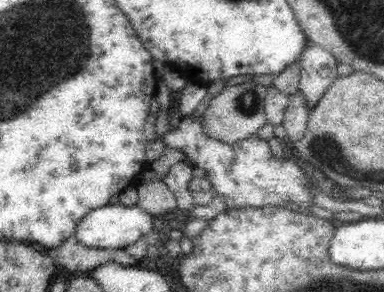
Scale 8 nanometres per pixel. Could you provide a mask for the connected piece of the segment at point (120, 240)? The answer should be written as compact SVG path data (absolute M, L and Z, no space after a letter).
M121 203L96 208L88 212L77 225L74 237L89 248L125 249L135 244L153 230L153 215L147 214L139 206L123 206Z

